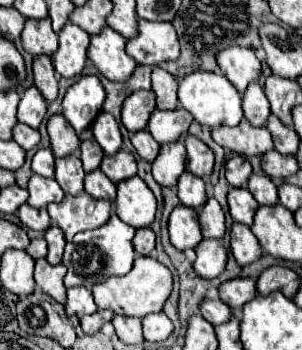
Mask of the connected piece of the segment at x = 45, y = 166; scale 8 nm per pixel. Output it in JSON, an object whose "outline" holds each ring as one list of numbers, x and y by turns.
{"outline":[[39,148,33,156,33,172,39,176,53,178,55,176,55,156,51,148]]}

